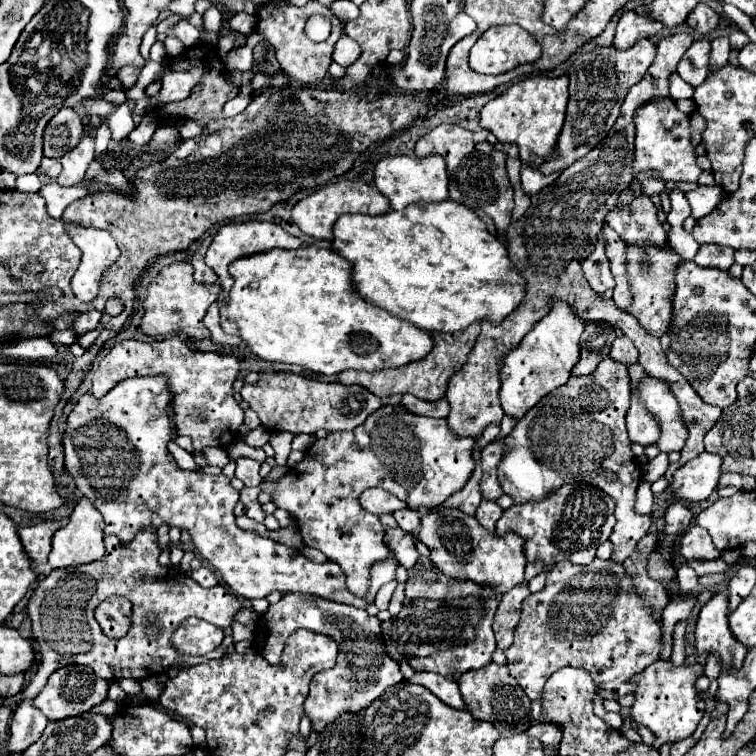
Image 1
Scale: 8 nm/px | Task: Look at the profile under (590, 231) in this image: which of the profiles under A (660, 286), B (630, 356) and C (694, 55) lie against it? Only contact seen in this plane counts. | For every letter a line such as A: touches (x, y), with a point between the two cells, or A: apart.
A: touches (642, 326)
B: touches (634, 346)
C: touches (684, 54)

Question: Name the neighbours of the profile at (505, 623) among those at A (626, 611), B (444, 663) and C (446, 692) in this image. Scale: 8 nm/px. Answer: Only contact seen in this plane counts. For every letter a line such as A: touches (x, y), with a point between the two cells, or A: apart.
A: touches (518, 620)
B: touches (493, 621)
C: apart

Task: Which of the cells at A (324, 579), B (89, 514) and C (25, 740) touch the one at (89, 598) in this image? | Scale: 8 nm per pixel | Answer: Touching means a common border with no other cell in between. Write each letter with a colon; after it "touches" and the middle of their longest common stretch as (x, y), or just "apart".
A: touches (132, 539)
B: touches (91, 561)
C: touches (25, 698)

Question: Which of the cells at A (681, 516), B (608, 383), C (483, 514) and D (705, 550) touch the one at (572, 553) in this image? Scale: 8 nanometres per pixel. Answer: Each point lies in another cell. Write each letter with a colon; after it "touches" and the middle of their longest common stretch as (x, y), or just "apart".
A: apart
B: touches (586, 483)
C: touches (498, 519)
D: apart

